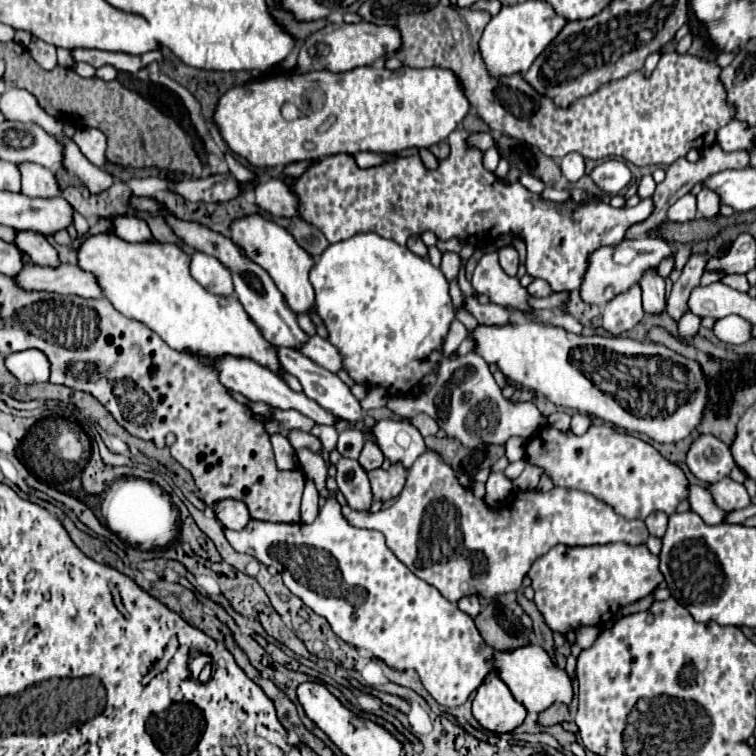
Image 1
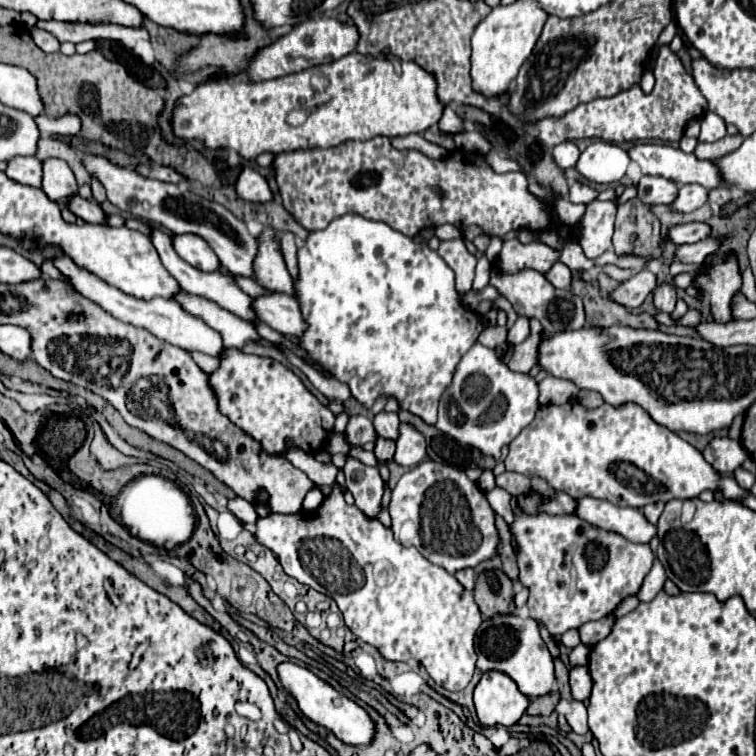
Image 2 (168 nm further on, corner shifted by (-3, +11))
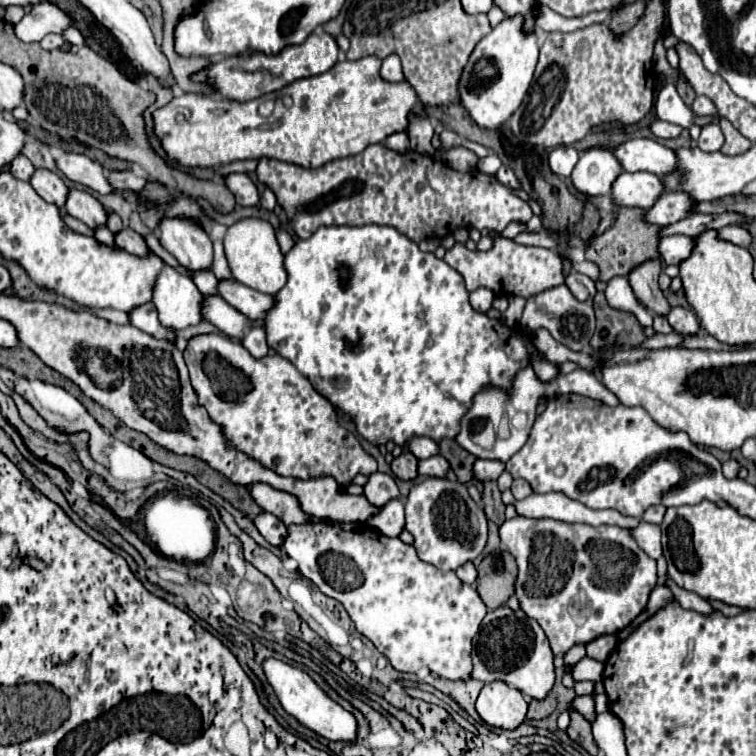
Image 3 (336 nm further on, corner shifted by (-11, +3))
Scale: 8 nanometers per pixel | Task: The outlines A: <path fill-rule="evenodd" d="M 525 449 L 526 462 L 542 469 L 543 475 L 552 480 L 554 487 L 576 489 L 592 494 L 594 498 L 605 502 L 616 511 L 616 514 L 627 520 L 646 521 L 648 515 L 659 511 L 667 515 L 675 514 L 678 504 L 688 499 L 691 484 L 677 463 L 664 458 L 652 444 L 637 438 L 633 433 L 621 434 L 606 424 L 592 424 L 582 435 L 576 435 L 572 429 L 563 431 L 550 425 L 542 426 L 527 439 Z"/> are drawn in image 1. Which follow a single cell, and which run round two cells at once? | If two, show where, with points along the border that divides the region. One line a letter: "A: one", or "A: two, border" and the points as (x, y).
A: one

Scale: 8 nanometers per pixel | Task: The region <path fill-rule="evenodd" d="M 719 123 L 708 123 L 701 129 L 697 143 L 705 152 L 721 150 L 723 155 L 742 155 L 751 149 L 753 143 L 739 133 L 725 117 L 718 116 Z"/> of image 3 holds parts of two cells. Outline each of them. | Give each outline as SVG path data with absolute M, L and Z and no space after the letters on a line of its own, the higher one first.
M718 116L719 128L723 132L725 141L721 146L721 153L723 155L742 155L751 149L753 143L739 133L739 130L735 128L725 117Z
M711 122L701 129L697 143L701 151L713 152L719 151L724 141L724 135L719 128L719 124Z

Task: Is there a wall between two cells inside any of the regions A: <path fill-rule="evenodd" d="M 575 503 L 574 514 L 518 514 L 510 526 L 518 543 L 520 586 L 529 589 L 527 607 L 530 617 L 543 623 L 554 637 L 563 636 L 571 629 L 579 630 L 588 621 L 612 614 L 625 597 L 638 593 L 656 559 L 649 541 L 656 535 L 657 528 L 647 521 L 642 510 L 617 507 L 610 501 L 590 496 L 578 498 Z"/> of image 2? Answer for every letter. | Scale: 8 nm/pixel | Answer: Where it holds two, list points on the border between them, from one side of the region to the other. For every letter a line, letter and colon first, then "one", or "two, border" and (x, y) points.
A: two, border (573, 514), (604, 530), (617, 532), (632, 542), (648, 544)

